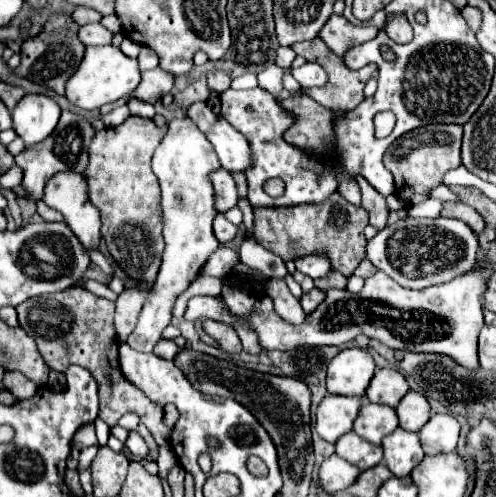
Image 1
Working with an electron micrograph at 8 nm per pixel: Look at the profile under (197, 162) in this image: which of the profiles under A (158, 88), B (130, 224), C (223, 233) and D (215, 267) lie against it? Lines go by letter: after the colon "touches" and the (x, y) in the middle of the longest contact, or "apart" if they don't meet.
A: apart
B: touches (159, 203)
C: touches (213, 230)
D: touches (207, 259)

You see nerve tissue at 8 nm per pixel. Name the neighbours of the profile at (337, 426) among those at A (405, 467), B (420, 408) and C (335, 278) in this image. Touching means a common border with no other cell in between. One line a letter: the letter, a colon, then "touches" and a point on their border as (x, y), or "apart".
A: apart
B: apart
C: apart

